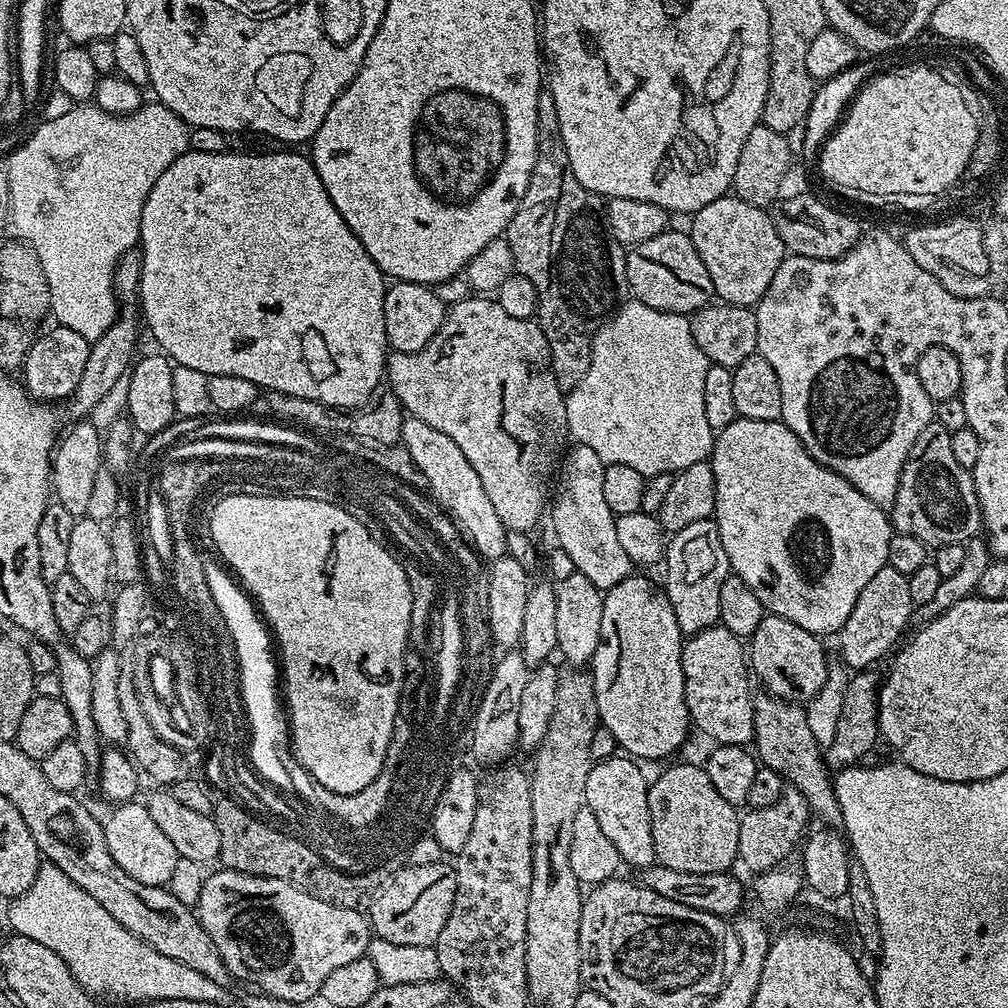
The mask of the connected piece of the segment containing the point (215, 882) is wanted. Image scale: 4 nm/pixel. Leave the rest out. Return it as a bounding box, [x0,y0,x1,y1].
[194,870,374,1006]

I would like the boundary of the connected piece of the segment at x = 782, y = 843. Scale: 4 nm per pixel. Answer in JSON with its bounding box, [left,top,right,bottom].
[738,786,810,874]

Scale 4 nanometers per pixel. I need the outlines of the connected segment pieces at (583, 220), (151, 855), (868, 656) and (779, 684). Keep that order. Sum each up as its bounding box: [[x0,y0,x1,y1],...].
[[506,90,628,394],[103,802,180,888],[838,565,915,670],[750,614,830,705]]

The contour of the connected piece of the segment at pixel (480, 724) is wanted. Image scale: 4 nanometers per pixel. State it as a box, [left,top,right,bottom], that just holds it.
[460,650,530,770]

